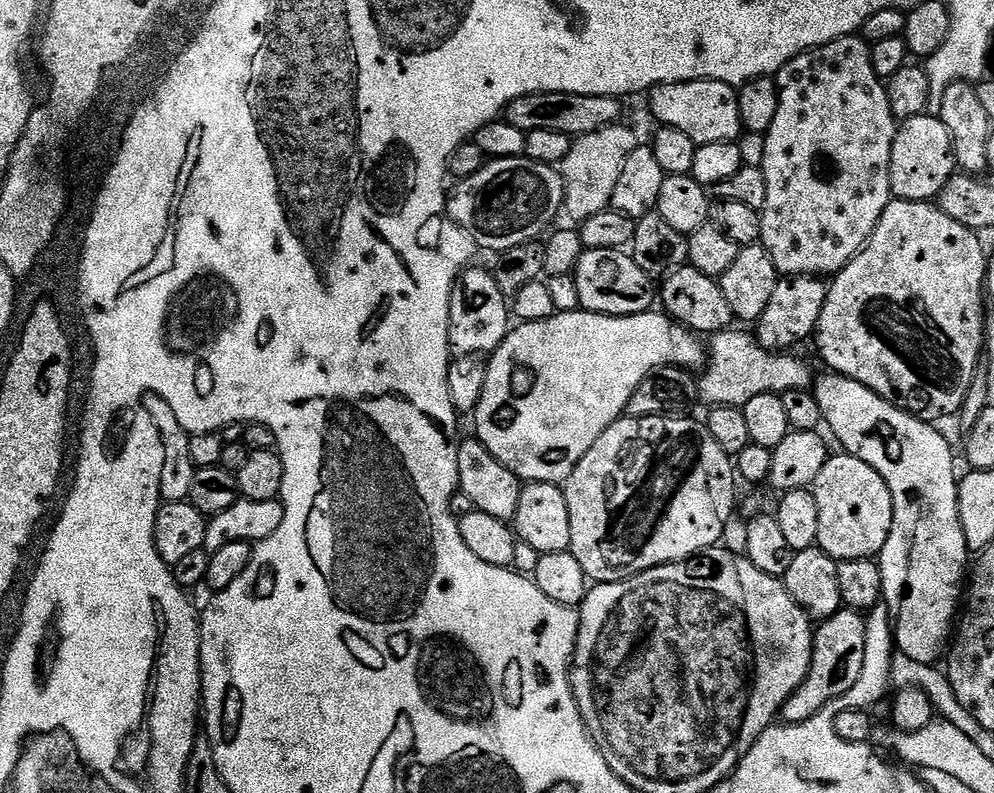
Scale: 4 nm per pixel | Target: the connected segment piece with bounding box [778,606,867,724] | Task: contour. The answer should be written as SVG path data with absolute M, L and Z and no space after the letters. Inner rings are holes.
M847 606L841 607L840 611L828 620L819 621L812 637L812 657L806 678L778 713L783 723L806 722L851 690L861 677L862 662L865 661L866 624L863 611Z

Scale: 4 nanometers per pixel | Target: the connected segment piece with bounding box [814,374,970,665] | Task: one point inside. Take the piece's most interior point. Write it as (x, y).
(924, 565)

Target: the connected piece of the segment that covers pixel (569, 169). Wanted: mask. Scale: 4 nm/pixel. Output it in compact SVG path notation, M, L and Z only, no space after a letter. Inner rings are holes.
M617 122L611 124L609 128L598 130L594 134L586 134L573 139L570 154L566 154L562 165L562 175L564 177L564 206L563 211L568 212L568 216L572 222L582 222L586 218L594 218L594 214L609 211L612 195L614 194L614 186L618 182L618 178L622 174L622 165L625 164L626 158L630 158L630 154L638 146L636 136L628 128L623 128L623 123Z

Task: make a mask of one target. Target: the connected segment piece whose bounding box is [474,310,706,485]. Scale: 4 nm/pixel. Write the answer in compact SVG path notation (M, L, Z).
M583 310L556 312L548 320L517 323L509 331L505 340L497 346L496 351L491 353L490 359L487 361L486 386L482 386L482 398L474 413L476 436L480 439L477 441L483 448L490 450L490 454L494 454L494 458L498 458L498 462L502 462L502 466L506 466L515 476L520 477L521 481L563 485L564 481L568 479L568 475L574 470L574 466L578 466L578 462L586 454L586 450L590 450L590 446L594 446L594 442L598 442L598 438L602 438L604 431L614 421L625 415L634 390L647 376L658 368L675 366L685 370L696 370L699 364L701 367L705 363L706 348L702 340L700 344L700 340L701 337L697 333L689 332L687 328L683 328L671 316L660 310L649 310L633 316L603 316L597 312Z

